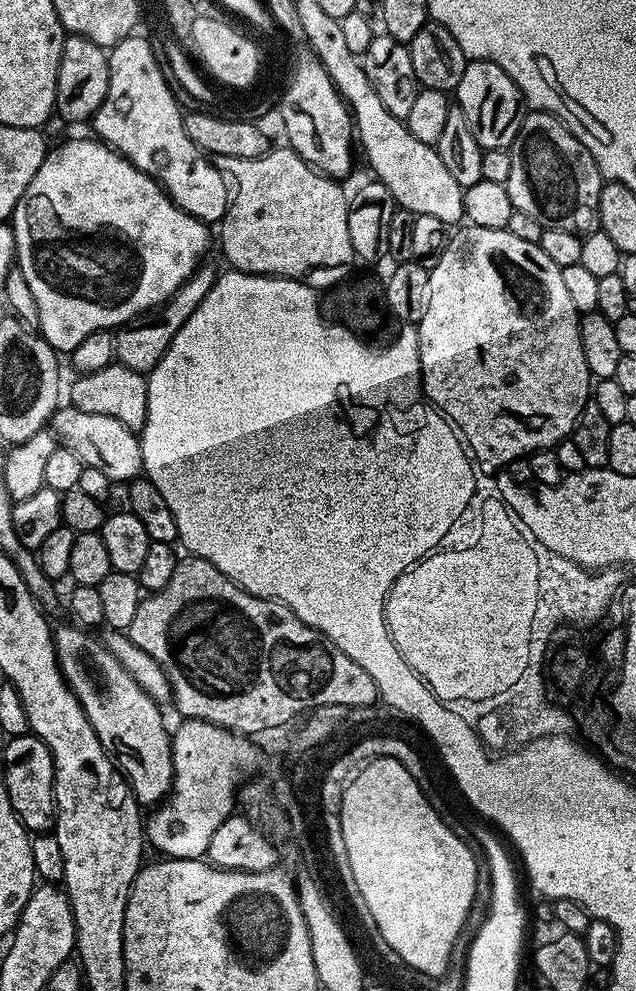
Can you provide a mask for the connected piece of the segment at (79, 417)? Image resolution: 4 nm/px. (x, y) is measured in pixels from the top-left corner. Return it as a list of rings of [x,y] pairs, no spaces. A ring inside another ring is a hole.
[[[60,406],[52,415],[50,431],[59,447],[74,450],[86,468],[102,470],[102,474],[106,474],[106,478],[113,482],[131,482],[144,471],[140,437],[122,426],[118,418],[106,418],[106,414],[86,414],[71,406]]]

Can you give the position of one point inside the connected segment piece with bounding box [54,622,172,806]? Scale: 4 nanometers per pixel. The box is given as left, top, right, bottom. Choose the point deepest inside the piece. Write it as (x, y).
(128, 722)

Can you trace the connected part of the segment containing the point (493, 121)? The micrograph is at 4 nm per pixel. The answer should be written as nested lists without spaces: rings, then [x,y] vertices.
[[[495,60],[467,61],[462,80],[454,91],[454,104],[466,114],[466,122],[470,122],[470,130],[474,130],[474,138],[482,150],[511,149],[526,115],[524,96],[514,78],[510,78]]]

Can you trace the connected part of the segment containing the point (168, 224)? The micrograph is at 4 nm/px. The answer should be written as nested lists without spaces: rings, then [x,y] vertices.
[[[91,139],[68,140],[65,144],[58,145],[57,148],[55,145],[45,156],[42,166],[38,166],[38,174],[34,174],[30,186],[26,186],[22,198],[16,204],[16,209],[10,217],[16,243],[16,264],[25,275],[26,283],[34,293],[34,302],[38,302],[38,318],[40,319],[38,331],[51,348],[60,344],[57,349],[57,353],[60,354],[71,354],[78,346],[78,342],[82,342],[82,338],[90,338],[90,334],[115,330],[127,324],[128,321],[143,316],[145,312],[151,312],[152,309],[165,304],[188,281],[192,271],[200,267],[207,257],[204,255],[208,252],[209,225],[180,209],[153,176],[148,176],[142,170],[135,168],[128,159],[112,151],[99,139]]]

